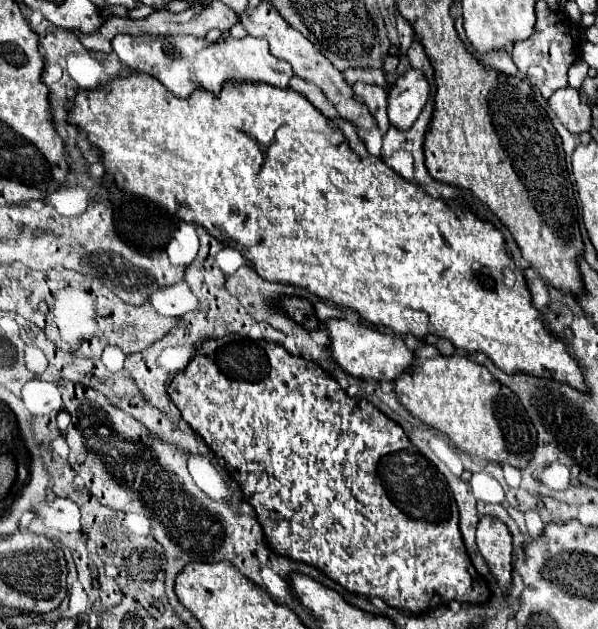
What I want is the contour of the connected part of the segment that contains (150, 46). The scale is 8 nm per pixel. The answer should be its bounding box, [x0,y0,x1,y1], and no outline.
[111,35,293,99]

